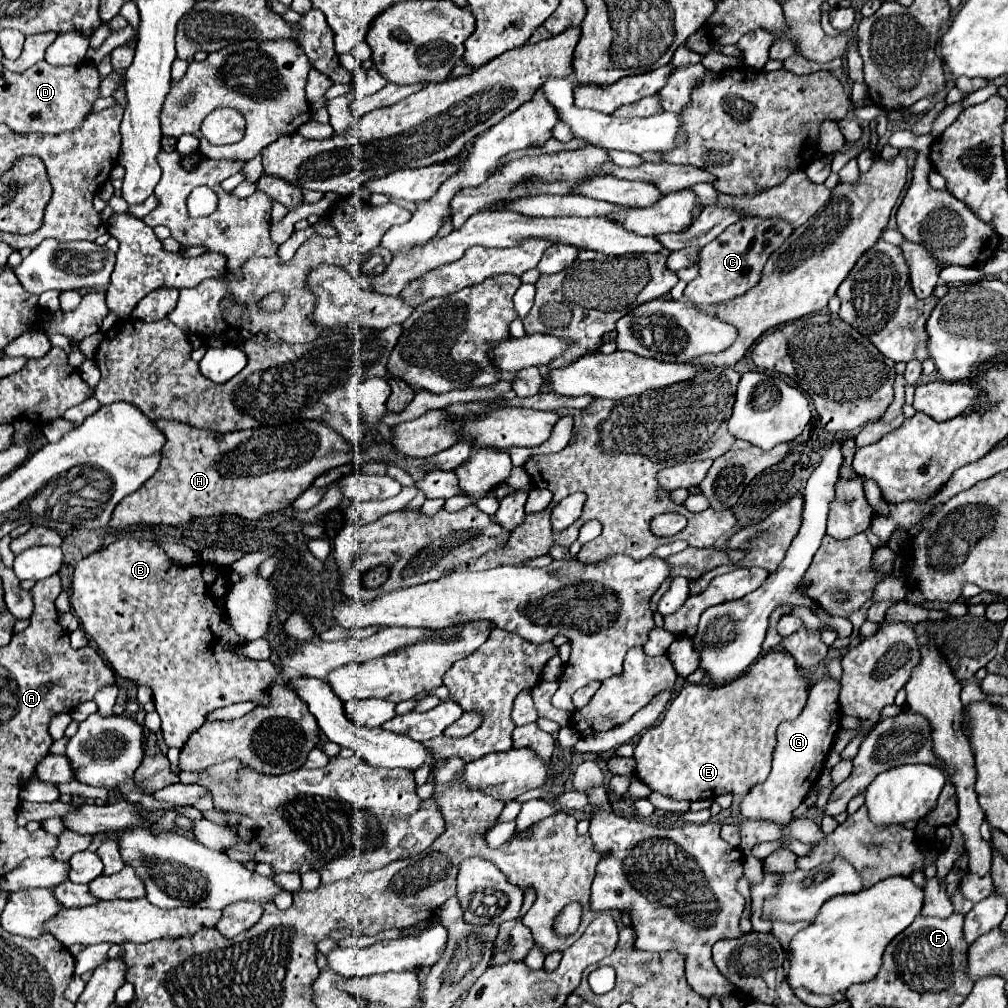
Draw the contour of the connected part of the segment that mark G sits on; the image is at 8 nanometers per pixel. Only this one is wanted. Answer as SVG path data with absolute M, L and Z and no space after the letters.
M825 680L815 682L809 690L807 704L803 712L789 722L781 722L777 730L777 746L773 752L773 770L769 778L761 784L755 784L749 794L741 802L741 814L749 820L767 820L775 822L779 826L787 826L793 820L793 810L801 804L807 790L815 784L815 780L809 780L813 772L821 772L823 760L831 750L831 742L835 738L835 732L839 730L841 710L839 710L839 682Z

